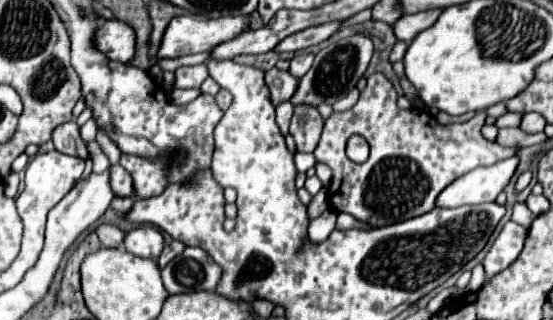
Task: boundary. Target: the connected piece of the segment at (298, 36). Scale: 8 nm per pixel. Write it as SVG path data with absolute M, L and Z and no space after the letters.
M331 21L331 23L323 23L323 25L303 29L301 33L293 33L289 39L281 41L281 45L277 45L275 51L301 51L301 49L307 49L311 45L323 43L333 33L337 33L341 25L343 25L343 21Z

